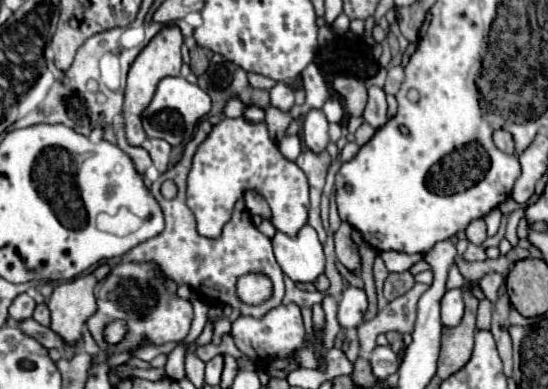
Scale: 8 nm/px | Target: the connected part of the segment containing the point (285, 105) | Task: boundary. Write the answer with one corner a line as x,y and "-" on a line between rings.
277,82
273,88
271,88
271,106
279,108
279,110
291,110
291,106
295,104
293,102
293,90
289,86
285,86
283,82

